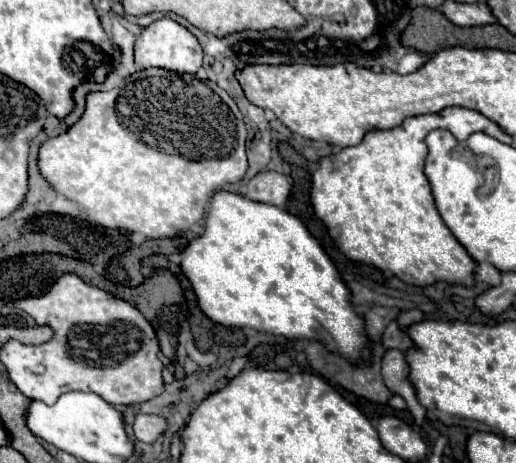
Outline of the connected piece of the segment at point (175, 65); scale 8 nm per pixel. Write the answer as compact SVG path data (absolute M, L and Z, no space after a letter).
M164 17L164 19L150 23L148 27L144 27L142 33L136 37L134 59L140 69L162 67L162 69L170 69L176 73L196 73L202 67L202 49L198 45L196 37L186 27Z

